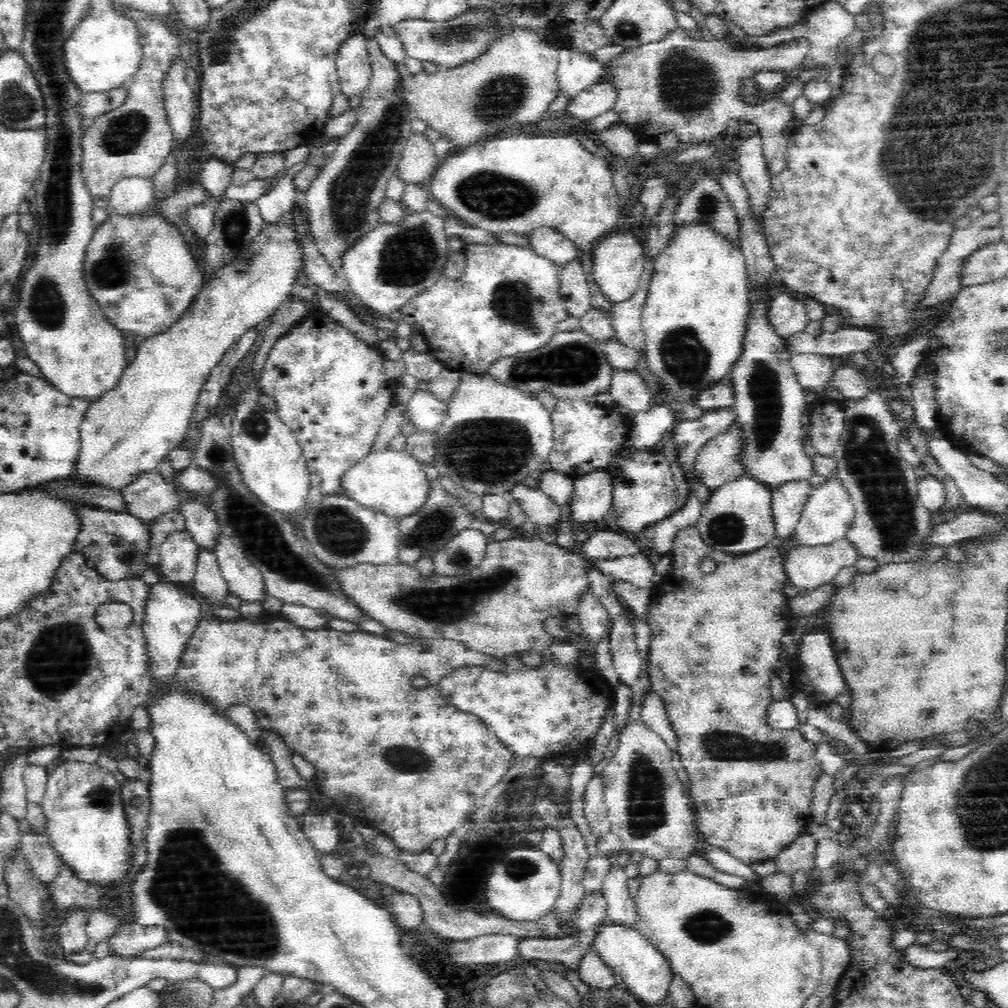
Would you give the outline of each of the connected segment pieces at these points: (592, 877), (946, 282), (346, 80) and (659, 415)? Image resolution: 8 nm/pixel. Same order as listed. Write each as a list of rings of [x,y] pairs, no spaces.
[[[588,834],[585,836],[585,841],[588,845],[588,866],[586,876],[582,879],[582,885],[587,893],[595,893],[602,888],[605,876],[609,873],[611,862],[597,845],[597,836]]]
[[[996,210],[984,212],[979,218],[974,219],[972,225],[968,228],[956,229],[946,252],[939,258],[935,275],[927,288],[927,295],[923,298],[923,302],[920,303],[923,303],[923,306],[929,306],[930,304],[940,304],[941,301],[950,302],[962,287],[961,274],[966,257],[980,247],[1002,241],[1002,228],[1001,214]]]
[[[362,32],[346,38],[336,50],[335,67],[346,96],[360,95],[371,80],[371,62],[367,49],[367,36]]]
[[[652,404],[650,408],[636,412],[629,448],[635,452],[654,449],[663,439],[664,432],[676,426],[674,411],[669,405]]]

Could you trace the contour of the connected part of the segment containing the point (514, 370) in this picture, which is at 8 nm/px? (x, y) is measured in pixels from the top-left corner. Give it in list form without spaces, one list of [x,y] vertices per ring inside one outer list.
[[[580,329],[556,331],[551,341],[542,348],[518,356],[498,358],[488,366],[486,372],[496,382],[518,388],[528,395],[536,397],[538,392],[548,390],[552,398],[558,400],[584,400],[608,392],[614,376],[614,368],[605,353],[605,345]]]

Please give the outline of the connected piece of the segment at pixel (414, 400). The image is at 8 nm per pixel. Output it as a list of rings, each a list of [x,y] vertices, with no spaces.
[[[417,389],[410,398],[410,402],[405,407],[406,420],[408,420],[414,427],[416,432],[424,432],[425,434],[436,433],[437,429],[443,424],[446,419],[446,403],[438,400],[430,391]]]

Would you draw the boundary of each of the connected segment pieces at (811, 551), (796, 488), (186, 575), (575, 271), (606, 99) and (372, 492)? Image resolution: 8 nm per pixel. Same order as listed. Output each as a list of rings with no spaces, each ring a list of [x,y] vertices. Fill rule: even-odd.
[[[846,539],[830,544],[808,546],[797,544],[786,553],[786,572],[799,591],[816,589],[827,583],[845,567],[859,560],[856,548]]]
[[[806,481],[786,483],[772,494],[772,524],[777,541],[793,536],[809,493],[813,487]]]
[[[186,530],[170,533],[160,545],[157,567],[170,582],[190,584],[195,577],[198,546]]]
[[[581,257],[574,258],[570,262],[566,262],[566,266],[562,266],[560,272],[560,294],[564,299],[569,316],[580,318],[584,316],[584,312],[590,310],[590,286],[588,286],[588,278],[584,272],[584,266],[580,263]]]
[[[608,73],[608,82],[590,86],[587,90],[577,93],[569,100],[567,106],[569,115],[586,121],[598,118],[608,110],[613,110],[617,89],[613,88],[612,80],[611,74]]]
[[[390,449],[371,452],[344,473],[342,494],[386,516],[400,519],[416,515],[432,492],[432,484],[423,467],[424,464],[404,452]]]

